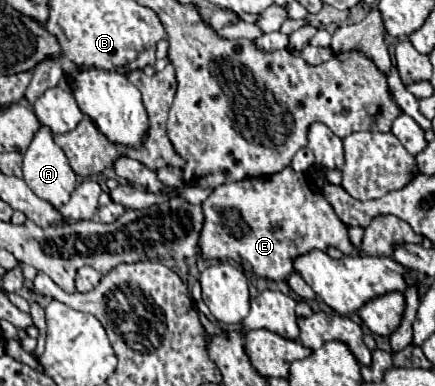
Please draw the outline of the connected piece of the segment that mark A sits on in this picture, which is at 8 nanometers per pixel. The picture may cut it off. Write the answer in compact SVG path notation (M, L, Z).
M40 127L40 131L34 135L30 147L24 153L24 181L40 199L52 203L54 207L62 207L64 203L68 203L70 193L76 189L76 175L64 151L54 143L52 131L48 127Z

